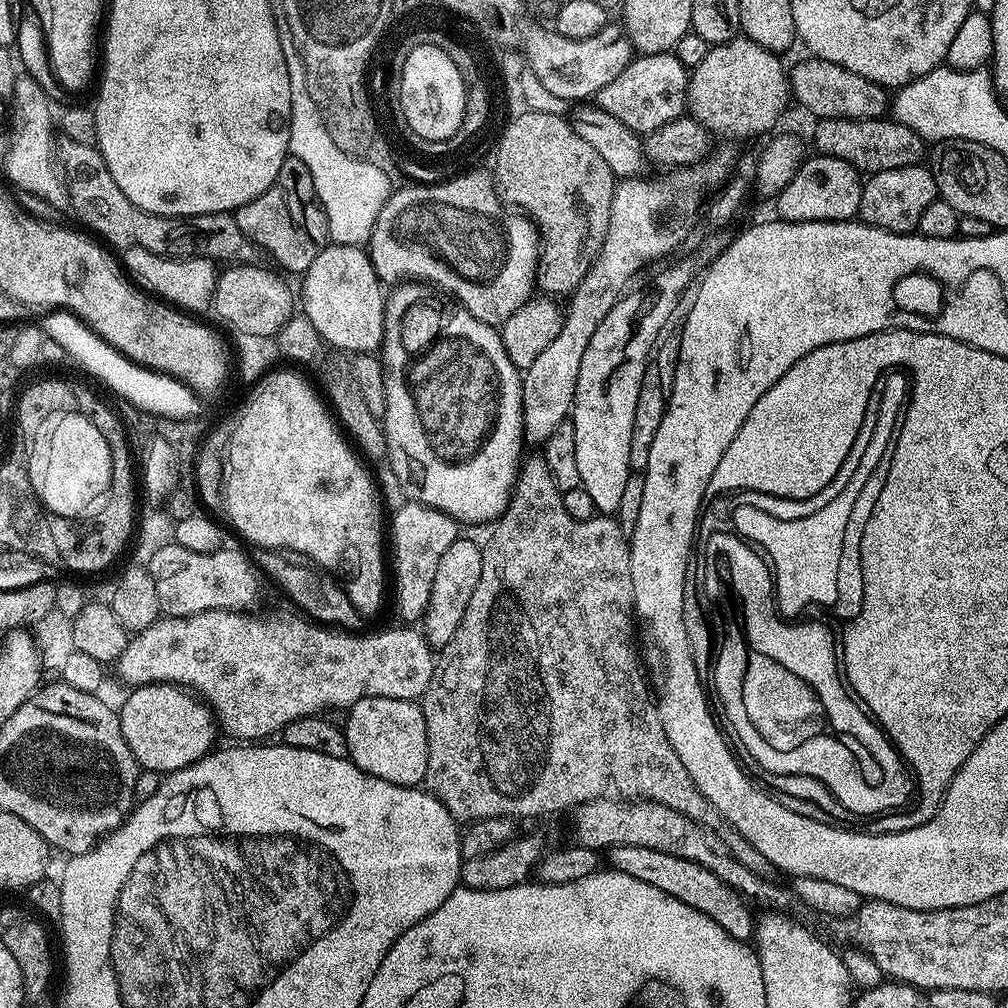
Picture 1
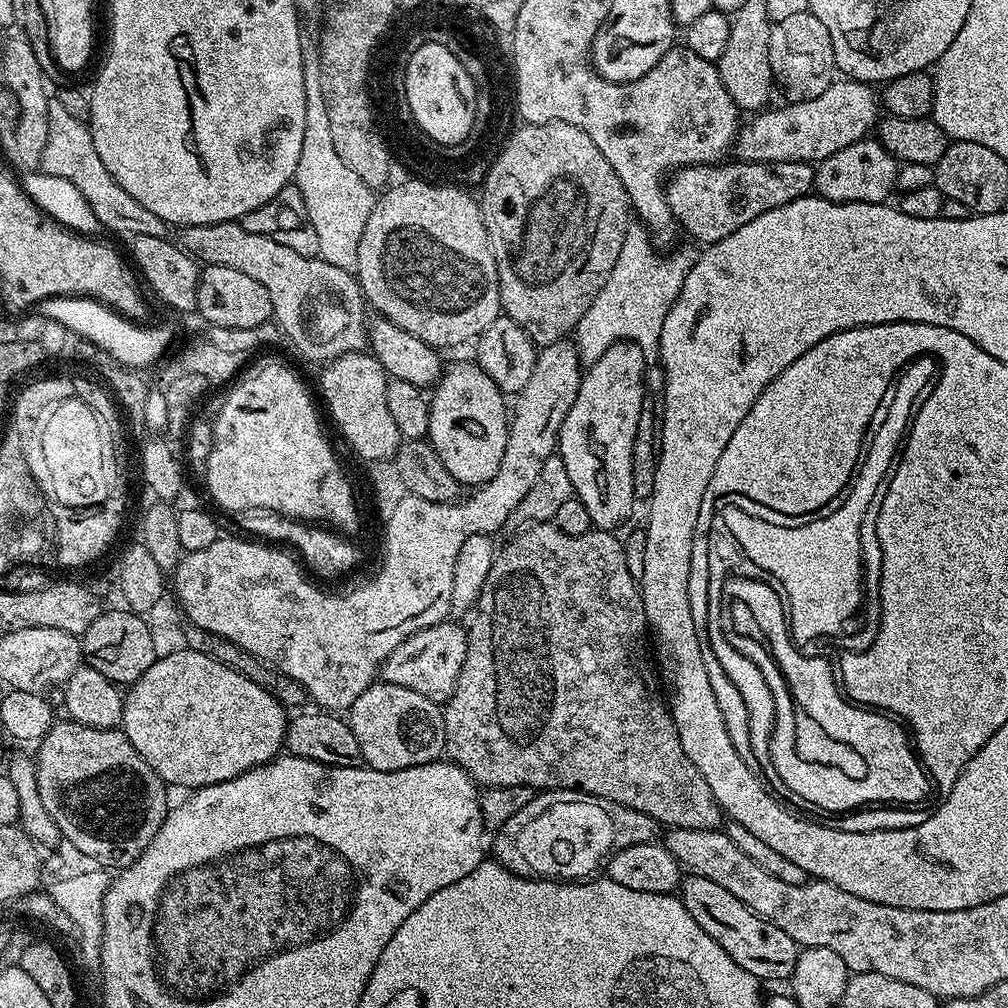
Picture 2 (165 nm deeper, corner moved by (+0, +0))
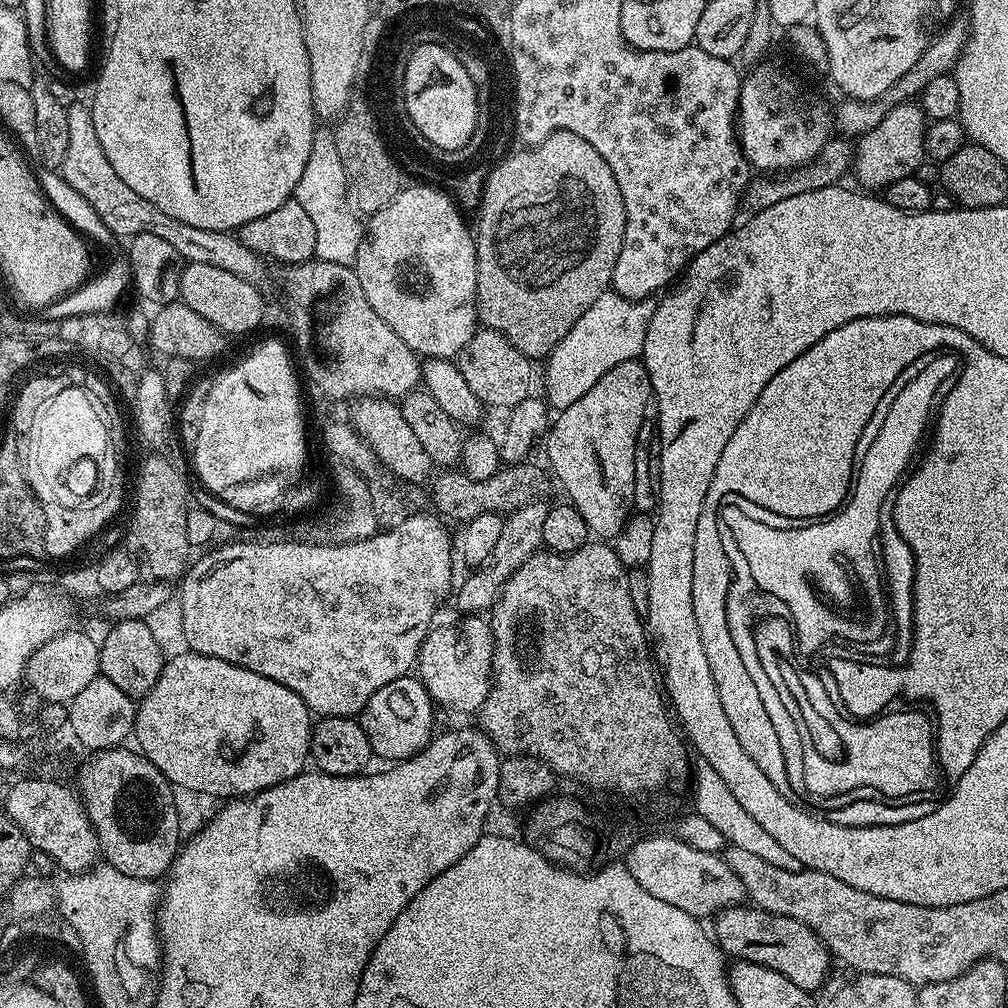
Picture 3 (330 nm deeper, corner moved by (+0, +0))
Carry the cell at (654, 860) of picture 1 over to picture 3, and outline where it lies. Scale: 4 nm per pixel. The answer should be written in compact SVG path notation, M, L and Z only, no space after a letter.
M755 906L723 908L716 913L714 923L715 939L729 957L778 970L778 974L790 978L794 986L813 994L819 993L819 988L824 984L824 971L828 968L830 953L810 926L802 926L802 922L794 918L779 916Z

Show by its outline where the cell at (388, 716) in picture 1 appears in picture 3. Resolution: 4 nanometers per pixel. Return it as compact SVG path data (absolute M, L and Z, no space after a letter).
M409 674L394 682L386 682L386 686L382 686L382 690L378 690L370 702L366 702L358 719L362 730L366 730L373 753L379 759L381 756L388 760L384 762L399 762L416 756L432 740L432 711L434 705L428 692L415 675Z

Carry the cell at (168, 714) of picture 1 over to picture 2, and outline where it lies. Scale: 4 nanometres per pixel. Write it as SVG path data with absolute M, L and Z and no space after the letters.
M184 647L182 650L178 650L177 653L166 654L157 658L150 666L150 670L146 670L146 674L142 674L142 678L138 678L135 684L127 689L124 696L122 731L125 738L130 742L130 746L134 746L134 750L138 750L138 754L143 760L164 779L165 785L173 786L172 784L177 784L180 788L195 790L218 782L226 782L238 774L249 772L249 770L258 767L260 764L269 764L271 760L276 759L277 756L281 755L284 748L284 735L288 729L289 719L290 716L285 706L280 704L273 692L263 688L256 682L250 681L249 678L244 678L237 670L222 665L222 663L215 661L214 658L195 653L194 650Z

